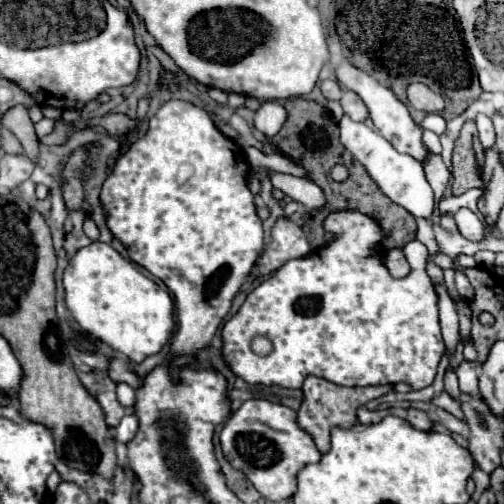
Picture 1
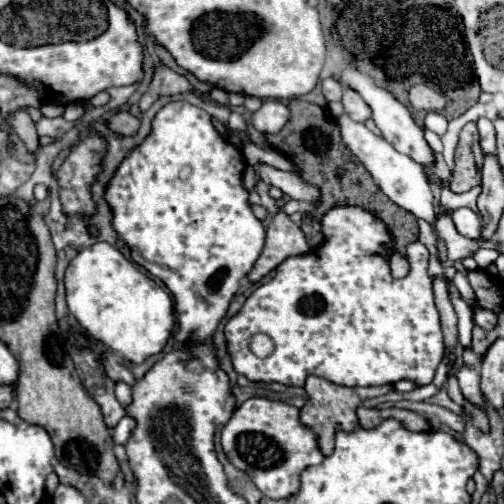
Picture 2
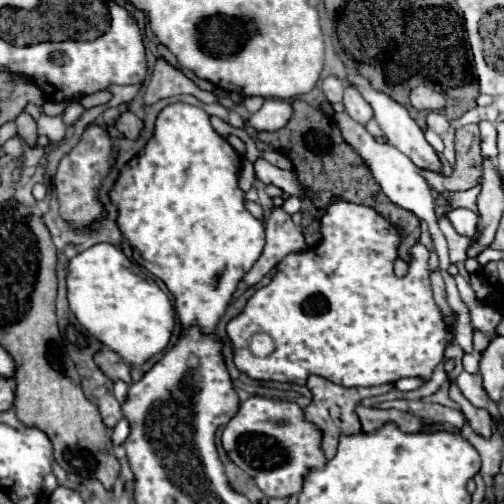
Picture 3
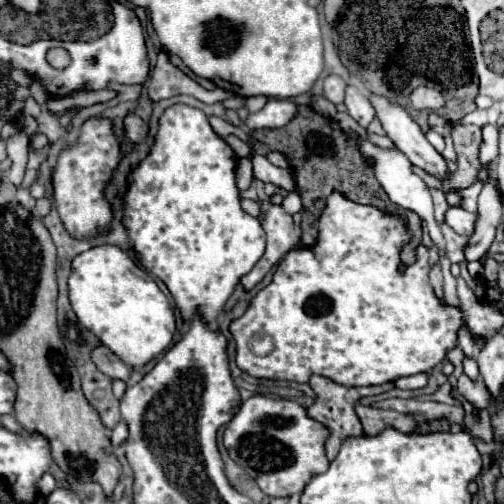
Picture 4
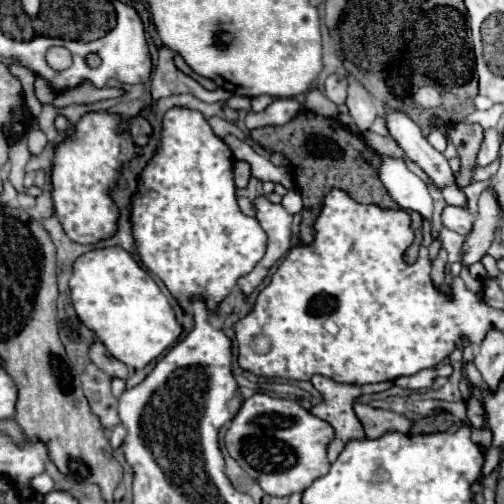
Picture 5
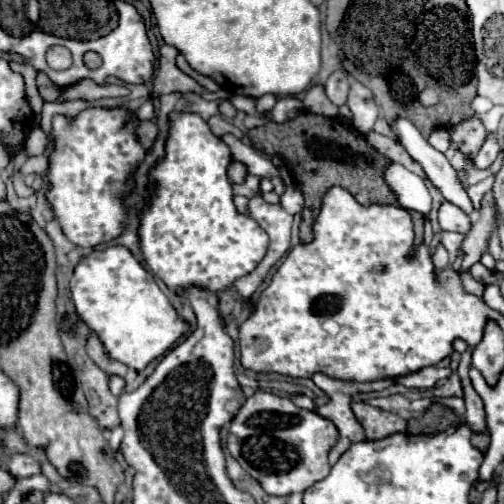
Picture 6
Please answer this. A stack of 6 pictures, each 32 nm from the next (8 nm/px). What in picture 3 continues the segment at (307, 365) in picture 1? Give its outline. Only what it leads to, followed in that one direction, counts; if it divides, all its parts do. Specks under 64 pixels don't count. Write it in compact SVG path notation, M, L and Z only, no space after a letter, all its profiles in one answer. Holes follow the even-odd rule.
M334 200L330 204L330 208L326 210L326 214L320 220L320 232L322 232L322 240L316 248L310 248L308 252L300 252L300 254L290 254L286 256L278 266L276 266L276 274L270 280L270 284L258 288L252 298L248 300L248 304L244 306L244 310L232 318L226 326L228 338L232 342L232 352L234 352L234 364L240 372L248 374L252 380L276 380L276 382L292 382L292 384L306 384L306 378L310 374L322 376L334 384L340 386L380 386L380 384L394 384L400 378L422 378L424 382L430 380L434 368L442 362L444 358L444 350L450 342L450 334L446 332L442 314L434 302L432 296L432 286L430 286L430 272L428 272L428 250L424 246L420 246L418 250L418 260L416 266L410 266L408 274L404 278L396 278L392 272L394 260L398 256L396 252L396 232L392 232L392 224L388 224L388 220L384 220L382 216L376 216L376 212L372 212L372 208L360 208L360 204L344 204L344 200ZM256 332L268 332L272 336L272 340L276 342L276 350L266 356L266 358L258 358L250 352L248 344L250 338Z

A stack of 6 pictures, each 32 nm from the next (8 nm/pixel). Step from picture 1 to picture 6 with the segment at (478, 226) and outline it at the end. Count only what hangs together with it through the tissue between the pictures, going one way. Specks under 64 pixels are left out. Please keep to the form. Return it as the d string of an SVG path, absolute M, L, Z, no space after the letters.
M448 202L442 204L442 208L438 212L438 220L440 220L440 228L450 230L450 232L468 234L468 230L472 228L472 218L464 210L460 210Z

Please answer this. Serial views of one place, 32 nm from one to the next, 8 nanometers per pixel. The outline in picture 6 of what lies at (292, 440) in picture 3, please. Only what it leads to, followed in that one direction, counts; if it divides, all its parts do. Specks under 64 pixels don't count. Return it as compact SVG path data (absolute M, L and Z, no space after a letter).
M258 390L232 418L226 444L232 458L260 482L266 494L288 496L292 492L304 492L326 476L332 440L336 440L336 428L328 420L316 416L316 412L298 408L290 398Z

